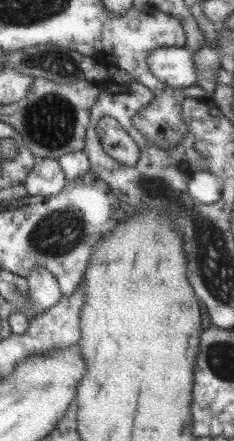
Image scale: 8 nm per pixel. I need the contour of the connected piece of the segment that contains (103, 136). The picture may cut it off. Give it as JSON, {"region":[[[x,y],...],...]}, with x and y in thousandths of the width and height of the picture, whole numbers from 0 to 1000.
{"region":[[[436,263],[419,279],[419,317],[449,342],[534,376],[585,370],[594,338],[585,324],[521,293],[479,263]]]}

